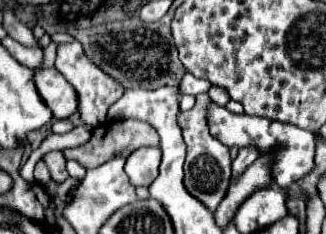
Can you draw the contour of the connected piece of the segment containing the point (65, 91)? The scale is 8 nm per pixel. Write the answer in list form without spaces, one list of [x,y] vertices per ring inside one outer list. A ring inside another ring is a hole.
[[[56,68],[36,70],[34,84],[40,98],[50,106],[54,118],[68,118],[78,112],[78,96]]]

